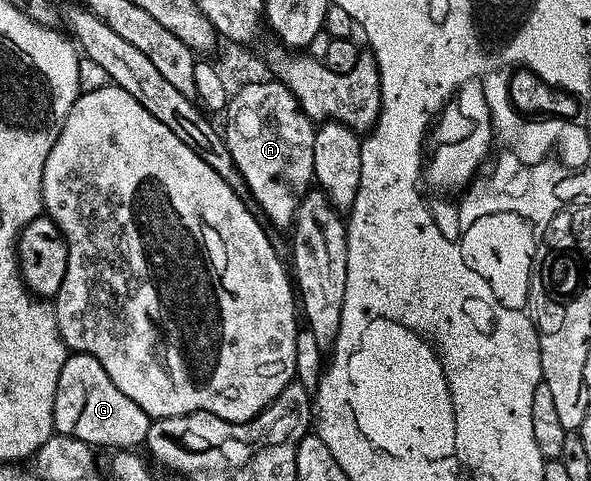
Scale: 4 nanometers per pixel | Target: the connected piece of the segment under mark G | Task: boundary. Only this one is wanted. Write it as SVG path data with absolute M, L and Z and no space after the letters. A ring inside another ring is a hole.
M72 353L62 363L62 372L58 374L58 391L54 391L54 419L52 428L61 437L72 437L76 441L81 441L93 447L105 445L111 451L132 451L143 446L148 440L148 432L152 426L153 418L142 411L118 387L114 387L114 382L110 380L110 375L106 375L106 367L102 367L92 357L85 353Z

